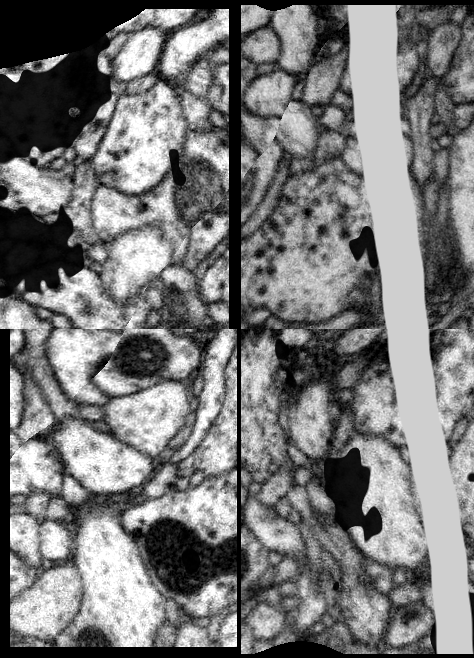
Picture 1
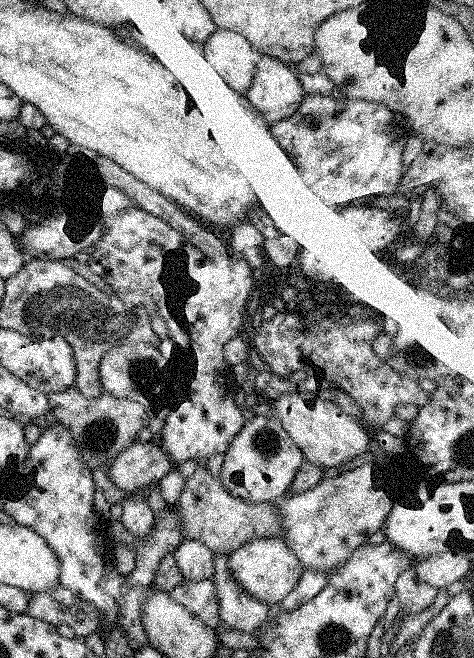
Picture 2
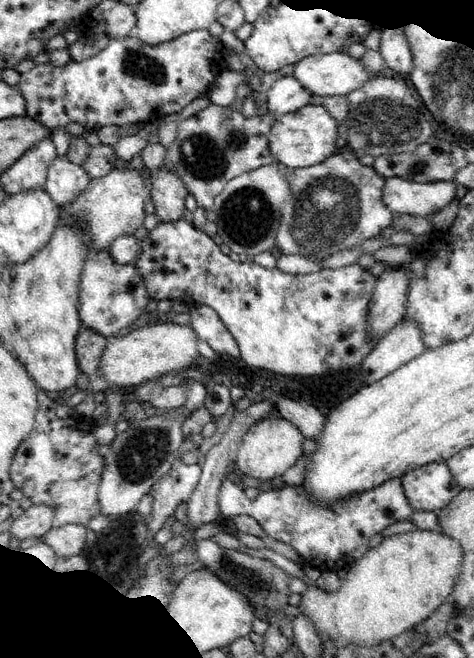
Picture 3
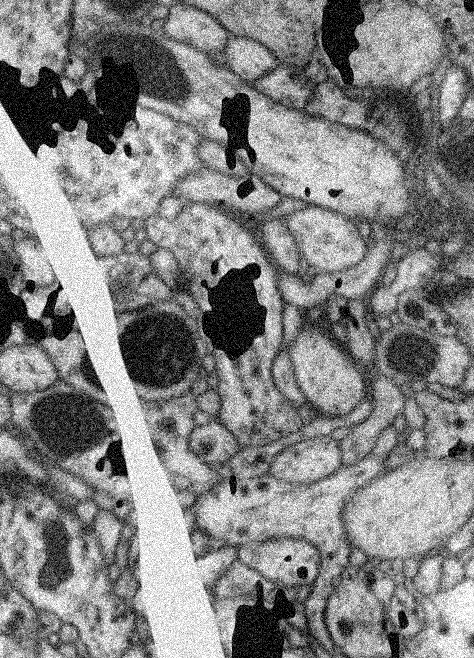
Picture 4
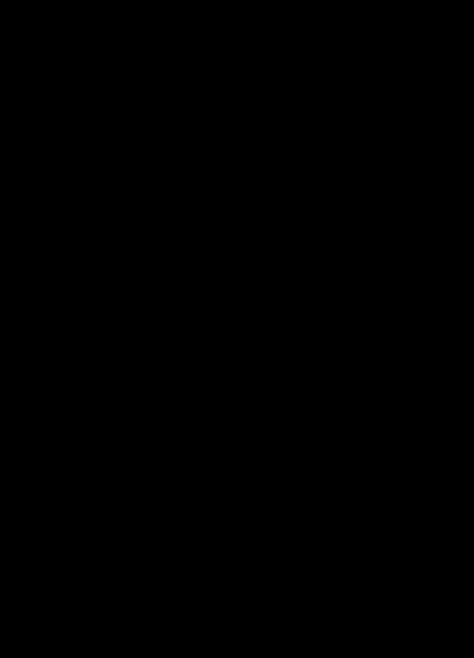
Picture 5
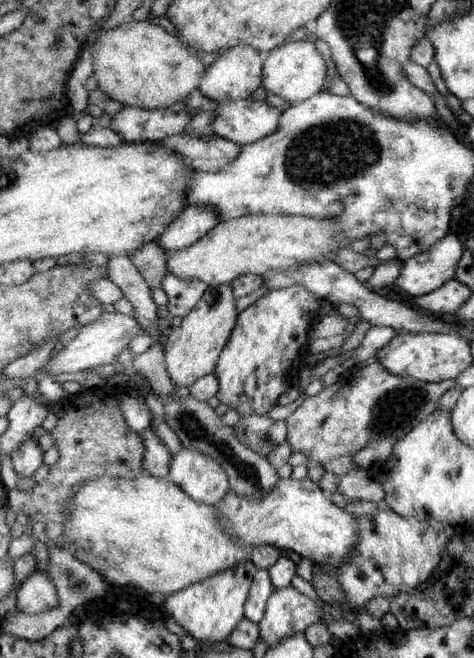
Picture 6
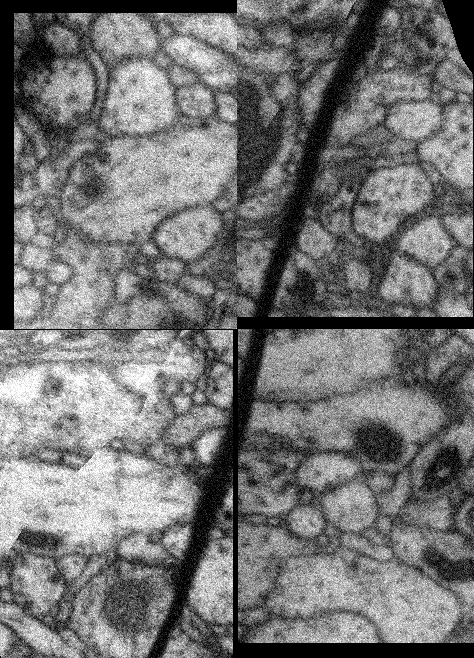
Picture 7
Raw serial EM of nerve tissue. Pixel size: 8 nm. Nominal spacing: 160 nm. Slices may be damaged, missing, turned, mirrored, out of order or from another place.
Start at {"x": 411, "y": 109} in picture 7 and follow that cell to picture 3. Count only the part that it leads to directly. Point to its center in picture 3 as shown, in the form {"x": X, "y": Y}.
{"x": 338, "y": 73}

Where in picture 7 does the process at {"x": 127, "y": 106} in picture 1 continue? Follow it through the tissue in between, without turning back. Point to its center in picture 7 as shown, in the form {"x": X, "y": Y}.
{"x": 385, "y": 196}

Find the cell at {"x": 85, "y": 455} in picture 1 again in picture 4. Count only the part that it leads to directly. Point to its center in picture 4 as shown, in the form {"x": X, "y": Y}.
{"x": 246, "y": 511}

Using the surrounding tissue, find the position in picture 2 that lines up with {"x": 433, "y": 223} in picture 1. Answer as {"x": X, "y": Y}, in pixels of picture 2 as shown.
{"x": 144, "y": 178}

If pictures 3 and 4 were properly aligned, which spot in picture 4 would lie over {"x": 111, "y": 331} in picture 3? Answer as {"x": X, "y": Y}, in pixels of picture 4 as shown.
{"x": 331, "y": 441}

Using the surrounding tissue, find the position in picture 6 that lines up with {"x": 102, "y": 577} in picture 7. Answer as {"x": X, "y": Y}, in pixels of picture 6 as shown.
{"x": 11, "y": 130}

